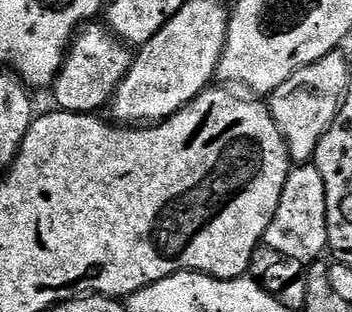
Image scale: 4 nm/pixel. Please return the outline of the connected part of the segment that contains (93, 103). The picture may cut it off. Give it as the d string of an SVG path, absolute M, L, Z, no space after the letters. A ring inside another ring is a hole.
M89 22L74 35L65 62L57 79L51 85L51 93L57 99L56 107L63 112L97 114L101 107L108 105L123 82L127 70L133 64L134 53L130 45L113 35L108 27Z

